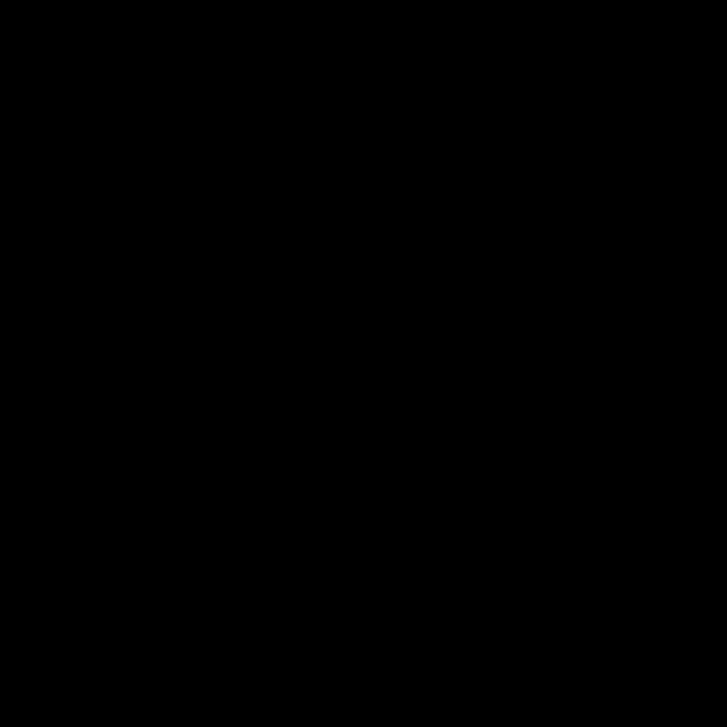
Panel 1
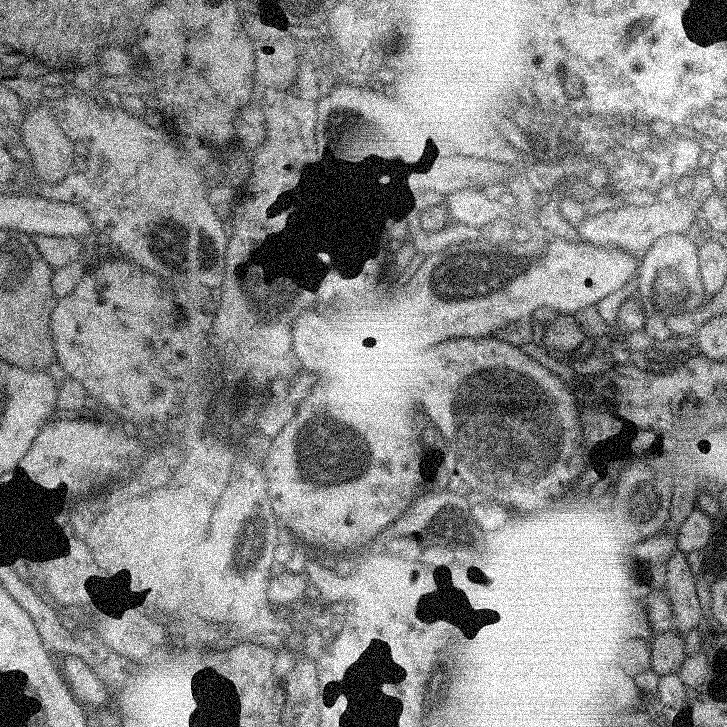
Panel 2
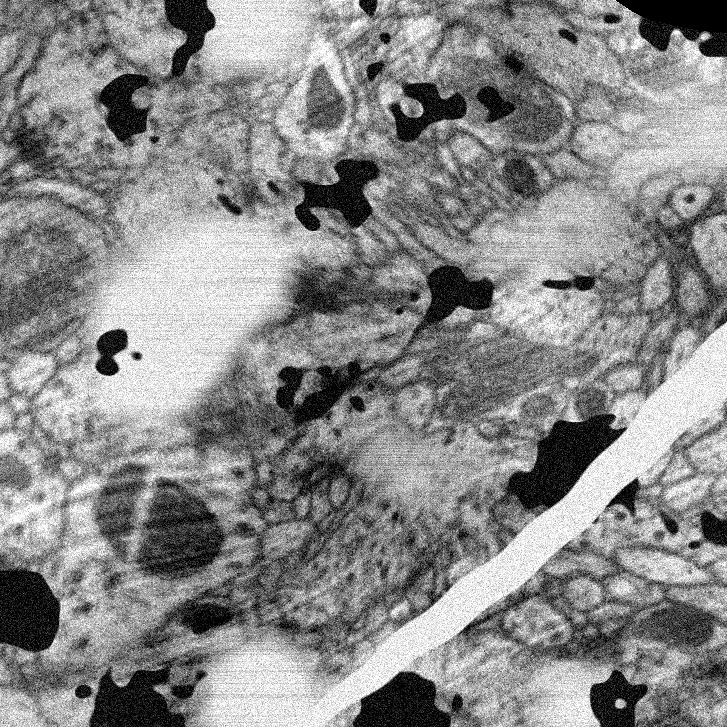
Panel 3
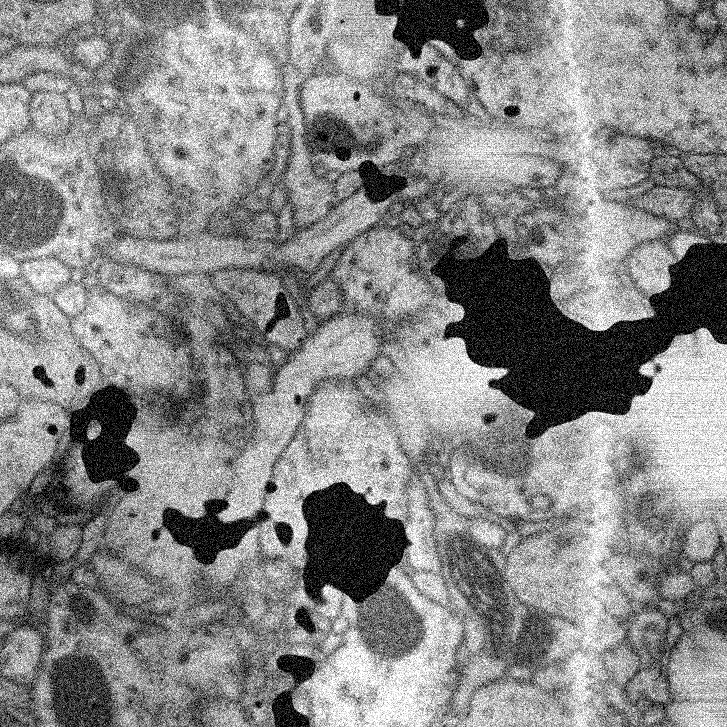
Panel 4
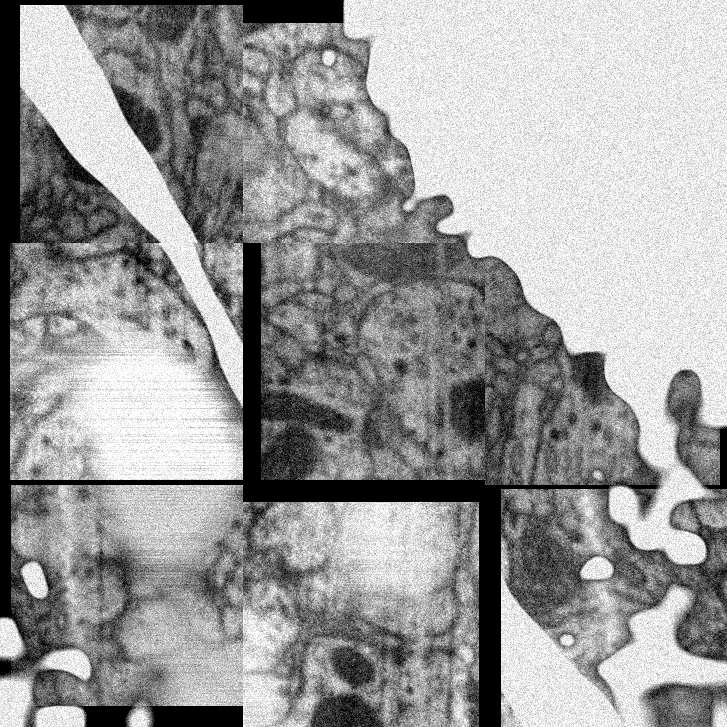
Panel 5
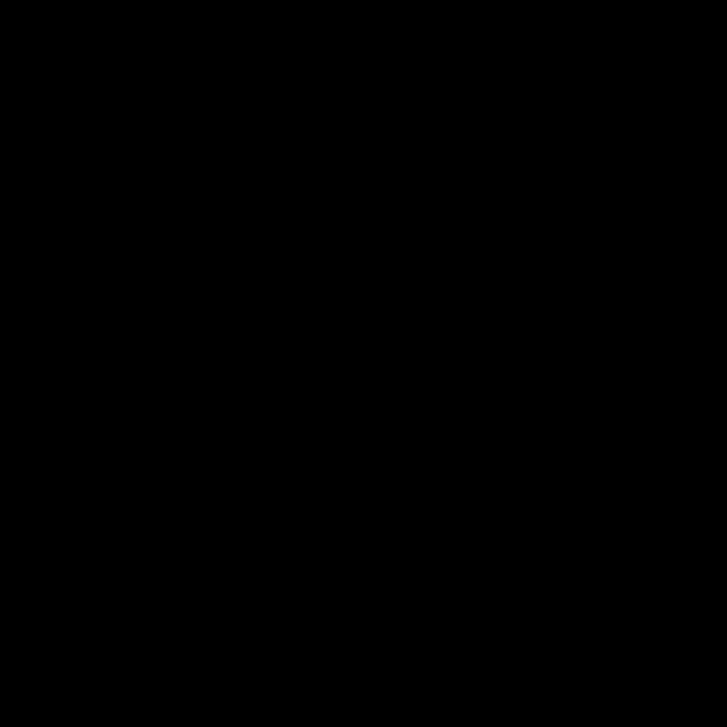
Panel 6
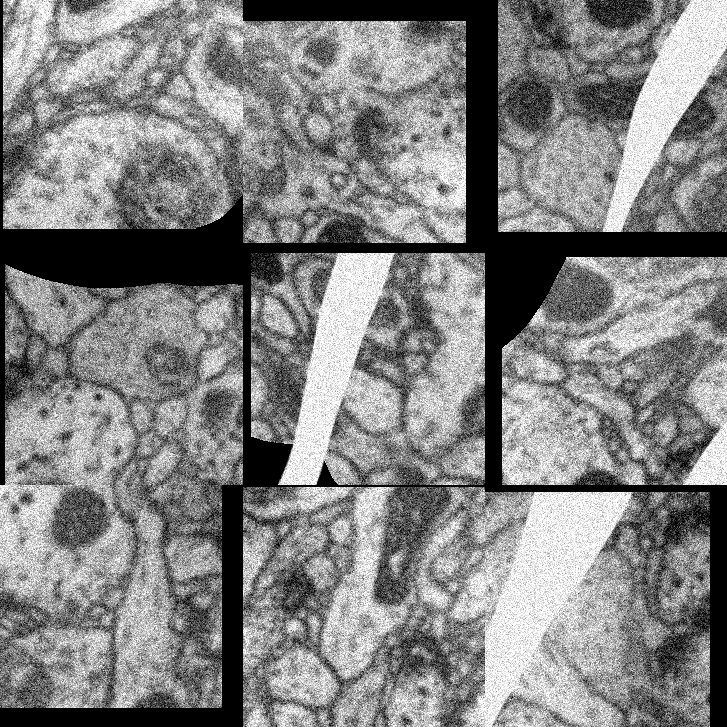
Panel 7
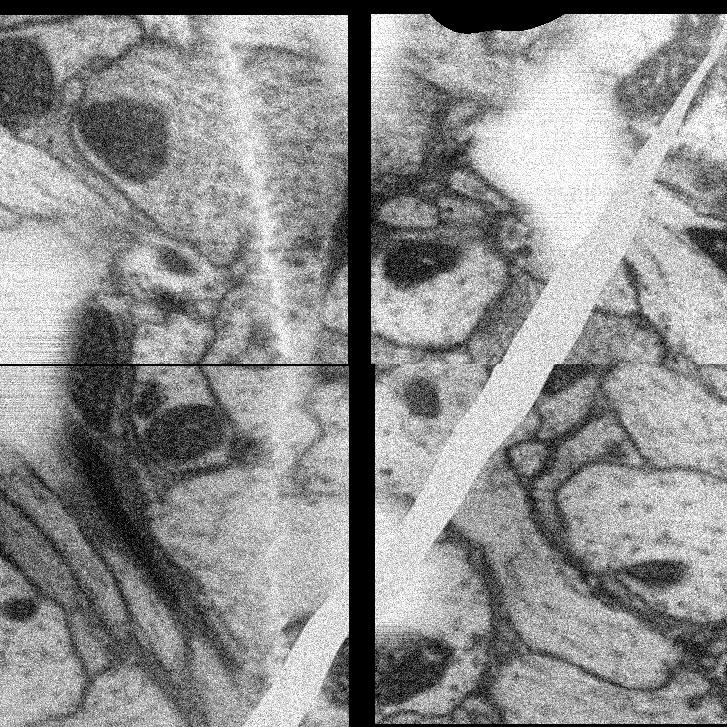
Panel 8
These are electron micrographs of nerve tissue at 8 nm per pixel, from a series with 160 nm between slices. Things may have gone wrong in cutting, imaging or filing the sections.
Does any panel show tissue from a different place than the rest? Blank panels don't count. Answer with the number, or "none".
8

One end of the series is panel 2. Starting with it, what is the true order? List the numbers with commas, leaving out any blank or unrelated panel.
2, 7, 4, 5, 3

